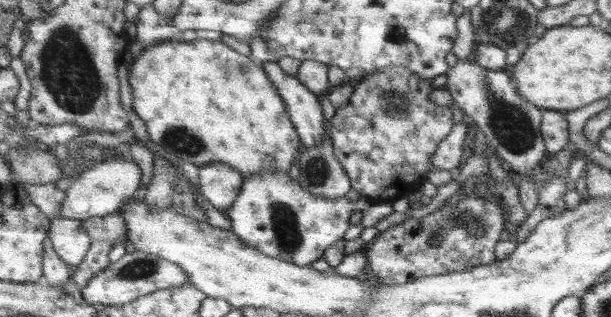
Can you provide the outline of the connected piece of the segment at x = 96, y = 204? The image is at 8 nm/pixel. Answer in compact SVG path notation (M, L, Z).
M118 155L106 161L96 162L71 180L70 187L66 190L67 198L64 200L60 218L84 221L96 216L120 214L132 200L132 196L138 192L141 184L140 166L126 156Z

